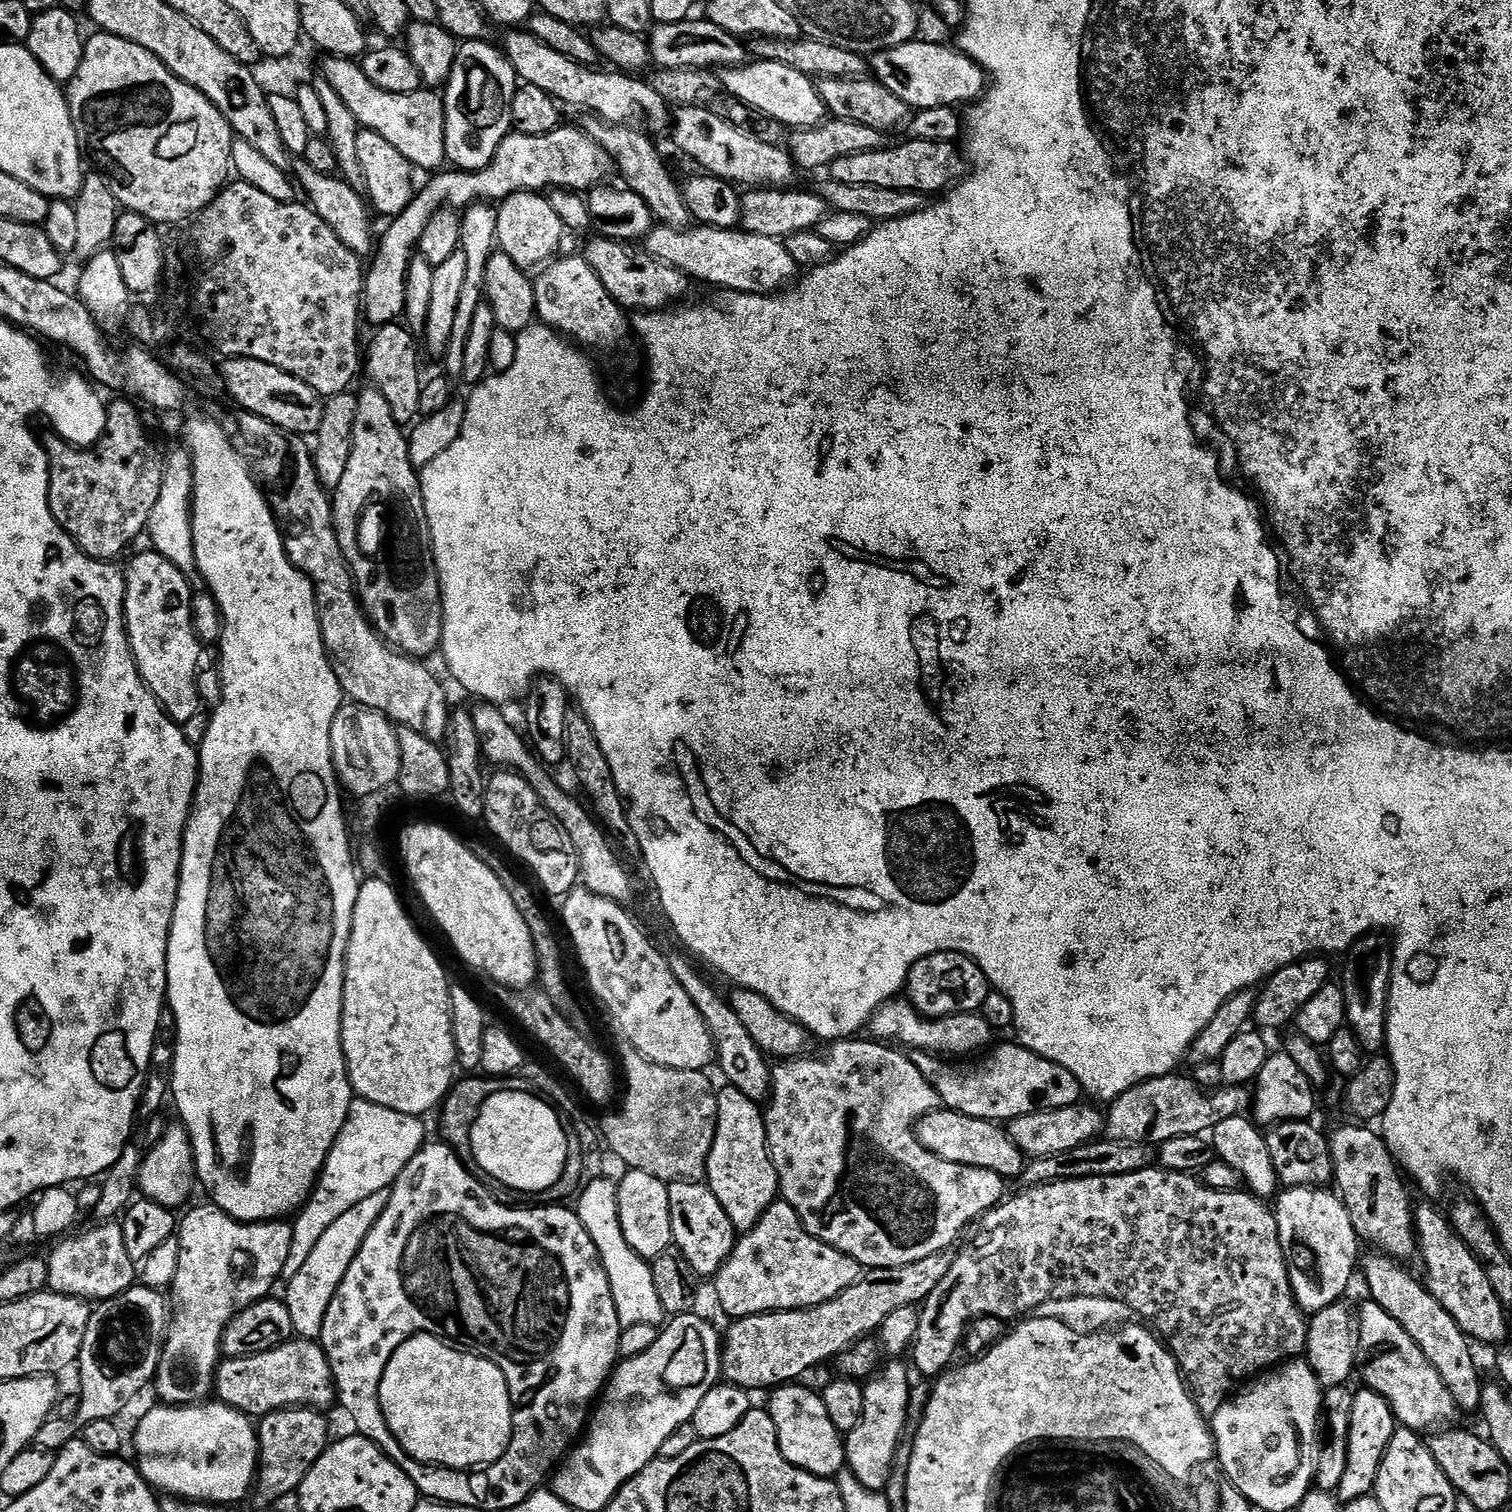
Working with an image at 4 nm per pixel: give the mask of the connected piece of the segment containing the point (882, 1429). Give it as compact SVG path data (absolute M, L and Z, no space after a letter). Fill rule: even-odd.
M888 1362L879 1369L863 1385L864 1409L862 1422L854 1426L854 1430L847 1433L844 1441L844 1459L847 1471L875 1492L884 1492L888 1486L888 1479L894 1475L892 1463L896 1460L896 1451L904 1440L904 1427L908 1413L908 1399L912 1393L912 1384L908 1380L909 1365L904 1362ZM884 1368L884 1369L883 1369ZM869 1383L869 1384L868 1384Z

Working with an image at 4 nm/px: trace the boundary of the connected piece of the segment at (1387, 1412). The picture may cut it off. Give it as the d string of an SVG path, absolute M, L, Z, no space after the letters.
M1367 1386L1361 1389L1361 1392L1357 1391L1352 1397L1346 1470L1342 1474L1342 1482L1338 1489L1339 1499L1344 1502L1367 1496L1375 1489L1378 1470L1386 1454L1386 1446L1398 1427L1397 1418L1392 1413L1386 1398L1382 1398L1382 1394L1372 1391Z

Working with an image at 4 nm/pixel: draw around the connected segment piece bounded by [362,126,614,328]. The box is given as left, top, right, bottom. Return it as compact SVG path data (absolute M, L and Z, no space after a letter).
M579 127L555 128L550 134L522 134L513 131L498 146L493 161L481 172L450 170L448 174L432 179L421 191L413 195L411 204L396 216L381 242L377 243L364 279L362 310L373 327L395 323L405 310L405 278L414 249L419 245L422 231L434 213L448 207L464 210L477 200L499 202L511 192L538 192L564 189L567 192L584 194L593 186L605 183L608 171L613 171L614 161L600 149L592 138Z

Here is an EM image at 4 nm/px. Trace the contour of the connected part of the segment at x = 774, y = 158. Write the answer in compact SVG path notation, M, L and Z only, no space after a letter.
M679 107L672 122L672 140L693 160L701 164L703 171L737 186L767 186L782 188L791 185L798 169L791 155L780 144L767 144L751 134L742 134L725 117L713 109Z

